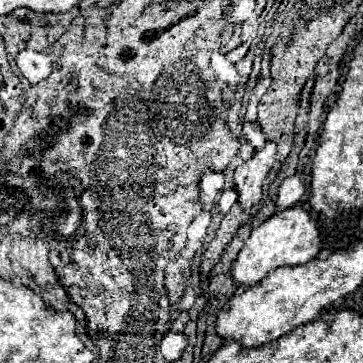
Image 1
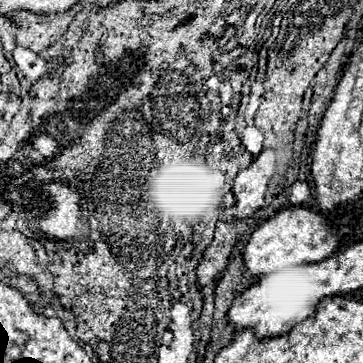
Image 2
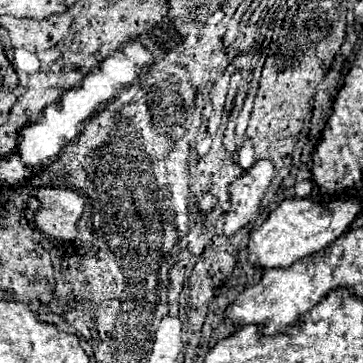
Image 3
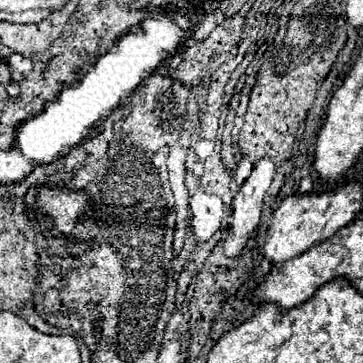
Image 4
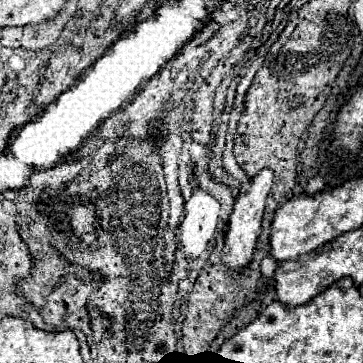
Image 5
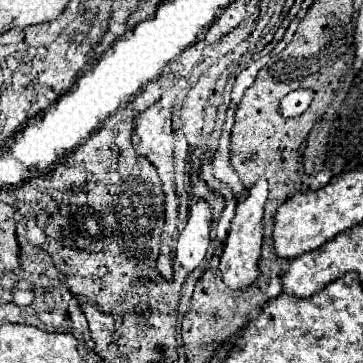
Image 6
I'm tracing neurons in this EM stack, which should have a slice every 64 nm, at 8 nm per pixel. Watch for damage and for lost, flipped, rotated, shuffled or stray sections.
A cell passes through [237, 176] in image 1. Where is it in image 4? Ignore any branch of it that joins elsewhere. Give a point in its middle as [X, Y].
[248, 204]

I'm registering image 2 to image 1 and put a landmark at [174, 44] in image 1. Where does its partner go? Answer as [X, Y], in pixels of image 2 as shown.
[173, 47]

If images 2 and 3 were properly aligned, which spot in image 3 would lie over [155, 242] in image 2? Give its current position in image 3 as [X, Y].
[155, 241]

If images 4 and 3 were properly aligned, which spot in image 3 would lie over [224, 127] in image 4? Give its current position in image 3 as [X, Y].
[220, 133]

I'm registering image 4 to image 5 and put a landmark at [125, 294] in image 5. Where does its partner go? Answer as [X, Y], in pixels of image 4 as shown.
[124, 294]

